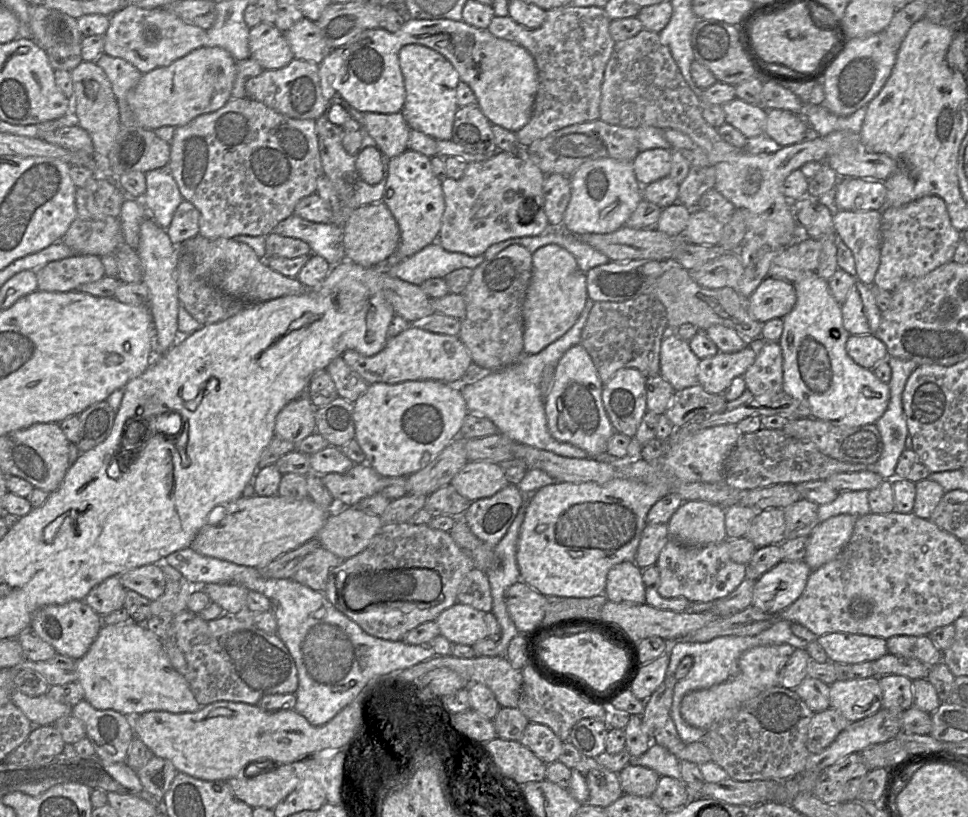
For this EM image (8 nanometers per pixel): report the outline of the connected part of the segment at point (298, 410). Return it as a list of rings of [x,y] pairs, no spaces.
[[[301,395],[289,402],[277,415],[274,433],[276,438],[294,444],[316,432],[316,409],[308,396]]]

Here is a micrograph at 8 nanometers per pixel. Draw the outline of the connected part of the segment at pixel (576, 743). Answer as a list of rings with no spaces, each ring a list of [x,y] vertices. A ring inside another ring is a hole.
[[[585,718],[578,721],[571,729],[568,741],[583,755],[596,758],[606,748],[606,736],[609,728],[601,719]]]

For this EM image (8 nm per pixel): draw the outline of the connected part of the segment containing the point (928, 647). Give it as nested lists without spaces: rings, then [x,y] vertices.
[[[892,636],[886,640],[888,653],[914,658],[928,666],[935,666],[942,660],[942,651],[928,638],[922,636]]]

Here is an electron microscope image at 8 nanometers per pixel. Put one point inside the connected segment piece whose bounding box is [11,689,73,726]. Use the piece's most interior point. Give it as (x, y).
(42, 710)

